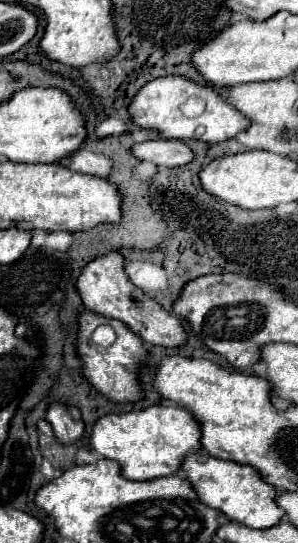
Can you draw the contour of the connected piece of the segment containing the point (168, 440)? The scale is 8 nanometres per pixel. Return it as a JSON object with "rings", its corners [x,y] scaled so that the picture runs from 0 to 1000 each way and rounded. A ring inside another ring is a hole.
{"rings":[[[510,746],[430,761],[362,761],[309,783],[302,831],[336,834],[403,856],[403,871],[423,882],[490,886],[517,878],[577,875],[604,864],[611,845],[631,834],[671,827],[671,786],[604,750],[577,746]]]}

